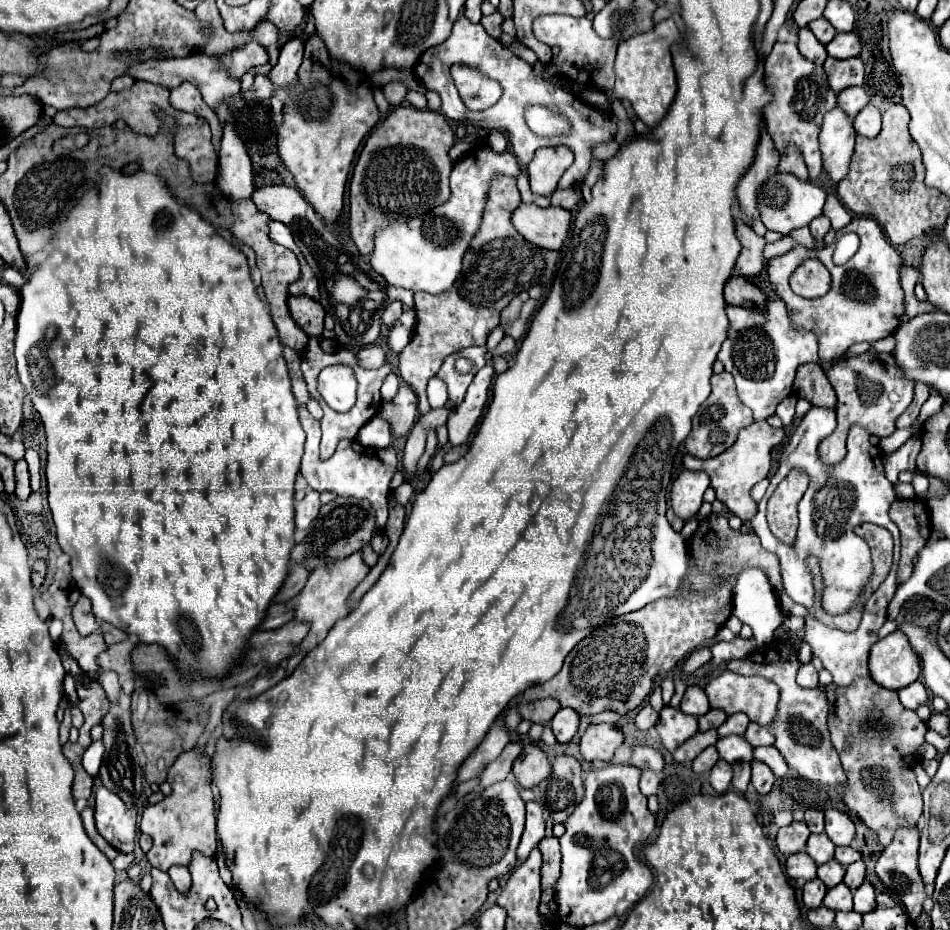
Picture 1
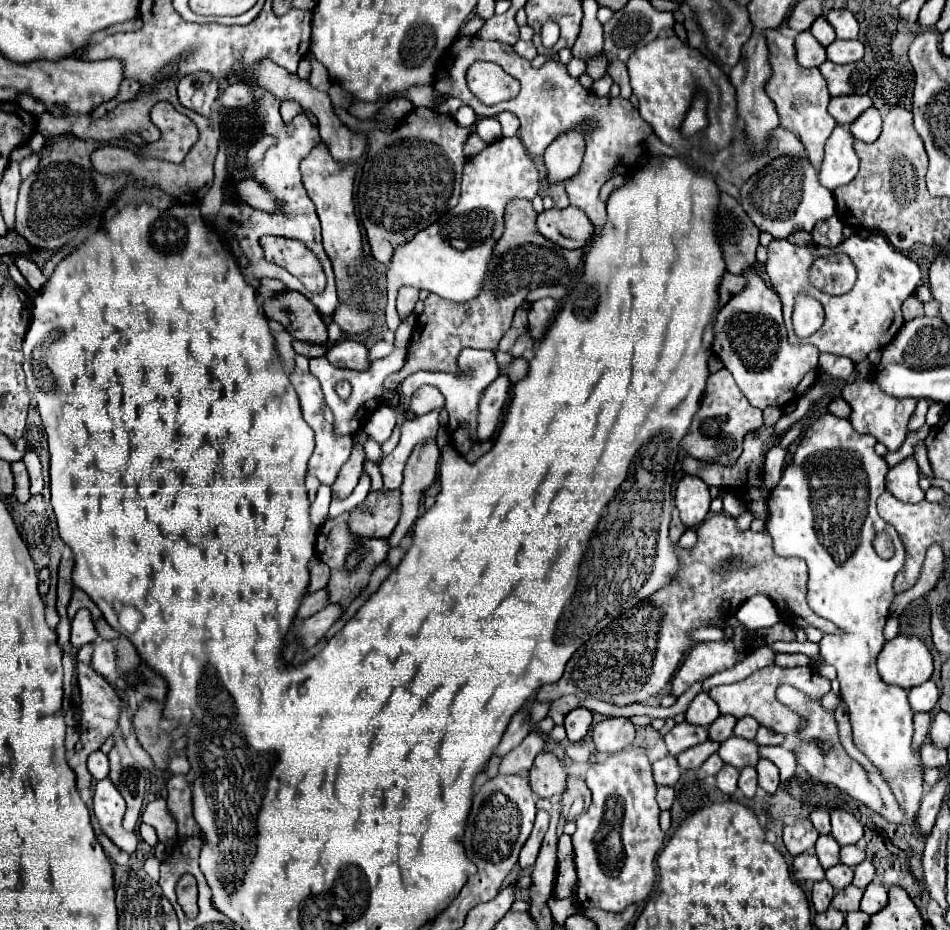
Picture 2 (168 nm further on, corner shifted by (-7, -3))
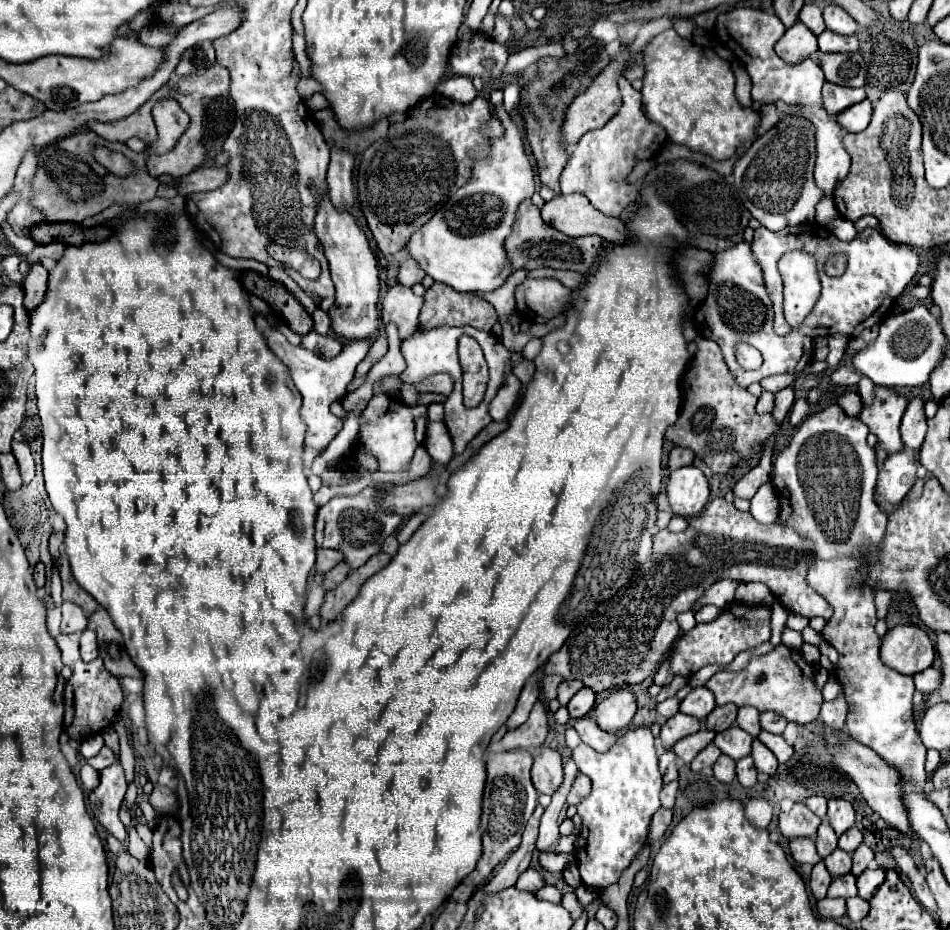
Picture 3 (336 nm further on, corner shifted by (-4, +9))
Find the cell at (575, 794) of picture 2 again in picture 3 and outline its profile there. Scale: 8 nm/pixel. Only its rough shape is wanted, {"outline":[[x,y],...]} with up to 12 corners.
{"outline":[[576,776],[568,804],[580,804],[590,794],[590,778]]}

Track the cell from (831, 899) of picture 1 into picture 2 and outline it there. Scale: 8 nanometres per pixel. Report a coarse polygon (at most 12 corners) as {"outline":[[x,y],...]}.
{"outline":[[857,886],[839,890],[831,902],[841,912],[857,912],[861,890]]}

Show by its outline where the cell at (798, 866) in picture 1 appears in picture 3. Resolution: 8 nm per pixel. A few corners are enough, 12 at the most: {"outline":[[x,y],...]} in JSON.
{"outline":[[812,838],[790,840],[790,854],[798,864],[818,864]]}

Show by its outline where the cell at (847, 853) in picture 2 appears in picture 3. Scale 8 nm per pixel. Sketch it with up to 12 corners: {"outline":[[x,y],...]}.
{"outline":[[856,826],[840,836],[838,848],[852,854],[862,844]]}

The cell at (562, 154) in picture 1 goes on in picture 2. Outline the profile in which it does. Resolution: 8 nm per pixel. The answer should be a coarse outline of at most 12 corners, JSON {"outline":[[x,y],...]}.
{"outline":[[583,130],[561,134],[545,150],[549,184],[577,174]]}

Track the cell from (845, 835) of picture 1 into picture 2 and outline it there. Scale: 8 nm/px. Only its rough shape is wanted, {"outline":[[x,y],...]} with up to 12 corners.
{"outline":[[841,808],[831,812],[831,836],[839,846],[857,844],[863,826]]}

